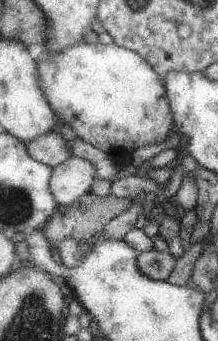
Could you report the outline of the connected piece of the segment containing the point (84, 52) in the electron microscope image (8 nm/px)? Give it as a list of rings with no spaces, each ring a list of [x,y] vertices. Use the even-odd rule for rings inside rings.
[[[81,42],[66,47],[57,54],[47,54],[44,51],[34,62],[42,94],[54,117],[69,124],[79,140],[104,151],[114,161],[129,156],[138,147],[161,143],[172,134],[172,111],[165,97],[163,80],[133,51],[113,43],[89,45],[87,42]]]

